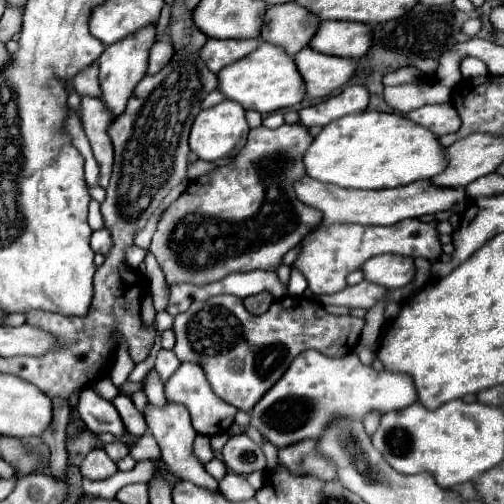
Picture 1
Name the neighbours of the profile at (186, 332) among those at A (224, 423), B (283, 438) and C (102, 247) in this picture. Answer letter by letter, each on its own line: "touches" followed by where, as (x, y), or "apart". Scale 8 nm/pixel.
A: touches (210, 384)
B: touches (291, 362)
C: apart

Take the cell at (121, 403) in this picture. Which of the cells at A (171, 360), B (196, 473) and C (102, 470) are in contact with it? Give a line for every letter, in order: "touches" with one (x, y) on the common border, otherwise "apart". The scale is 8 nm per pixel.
A: apart
B: touches (145, 422)
C: apart

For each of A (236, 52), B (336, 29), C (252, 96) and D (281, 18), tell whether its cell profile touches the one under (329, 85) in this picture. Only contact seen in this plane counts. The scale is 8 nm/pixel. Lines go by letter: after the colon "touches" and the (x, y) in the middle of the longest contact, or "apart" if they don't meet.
A: apart
B: touches (330, 54)
C: touches (300, 75)
D: touches (300, 50)

